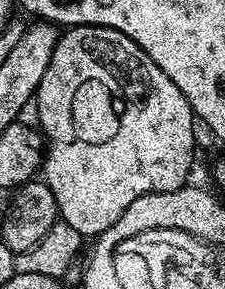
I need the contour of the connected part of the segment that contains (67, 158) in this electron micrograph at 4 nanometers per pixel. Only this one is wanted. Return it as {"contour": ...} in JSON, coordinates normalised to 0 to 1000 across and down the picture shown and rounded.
{"contour":[[[351,83],[298,93],[262,121],[258,156],[231,173],[231,215],[213,215],[213,242],[196,242],[196,270],[169,291],[164,346],[169,415],[187,426],[178,457],[213,488],[213,509],[196,526],[196,619],[249,685],[271,758],[364,824],[418,817],[431,803],[471,803],[489,785],[502,792],[542,730],[587,699],[604,699],[604,685],[662,664],[760,664],[831,633],[827,606],[862,567],[867,394],[809,315],[782,298],[782,284],[764,284],[764,270],[747,270],[747,256],[729,256],[729,242],[711,242],[711,228],[693,228],[667,190],[569,118],[511,97],[467,97],[453,83]]]}

